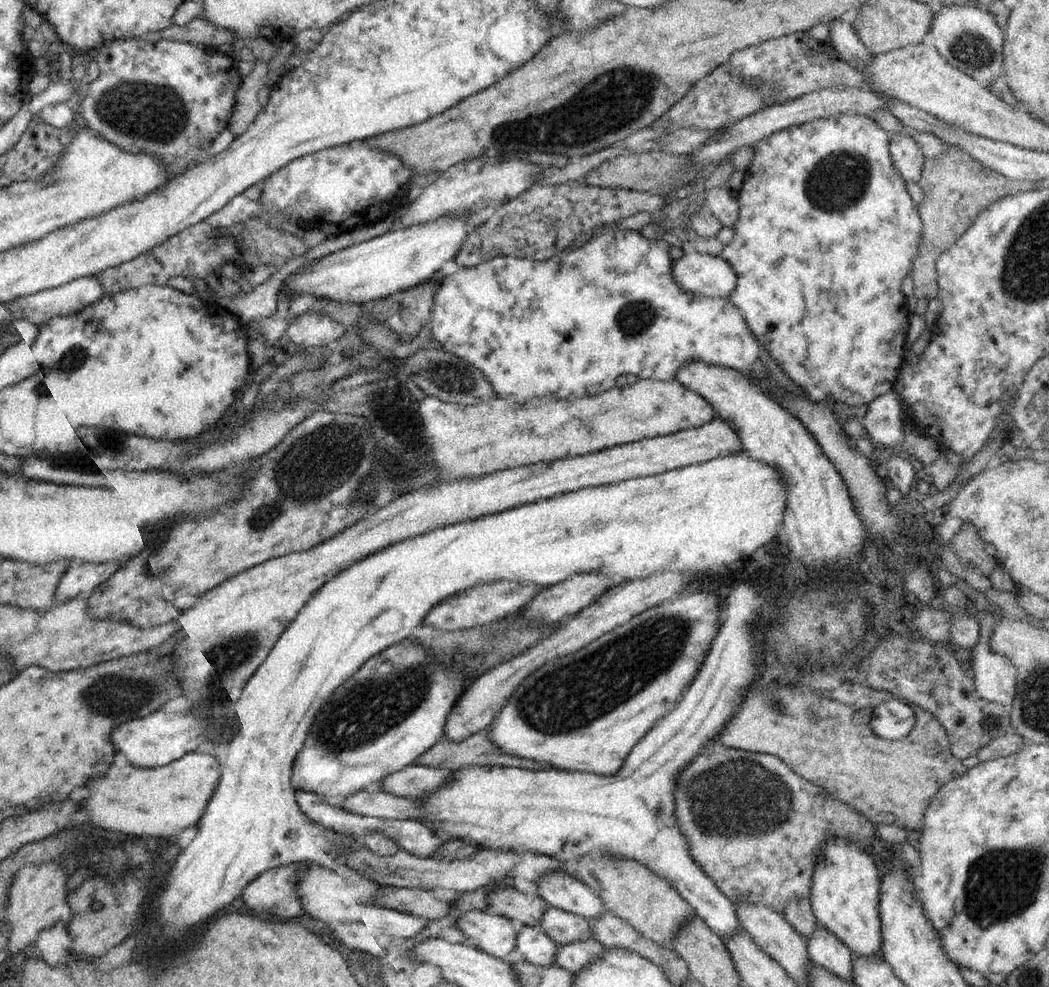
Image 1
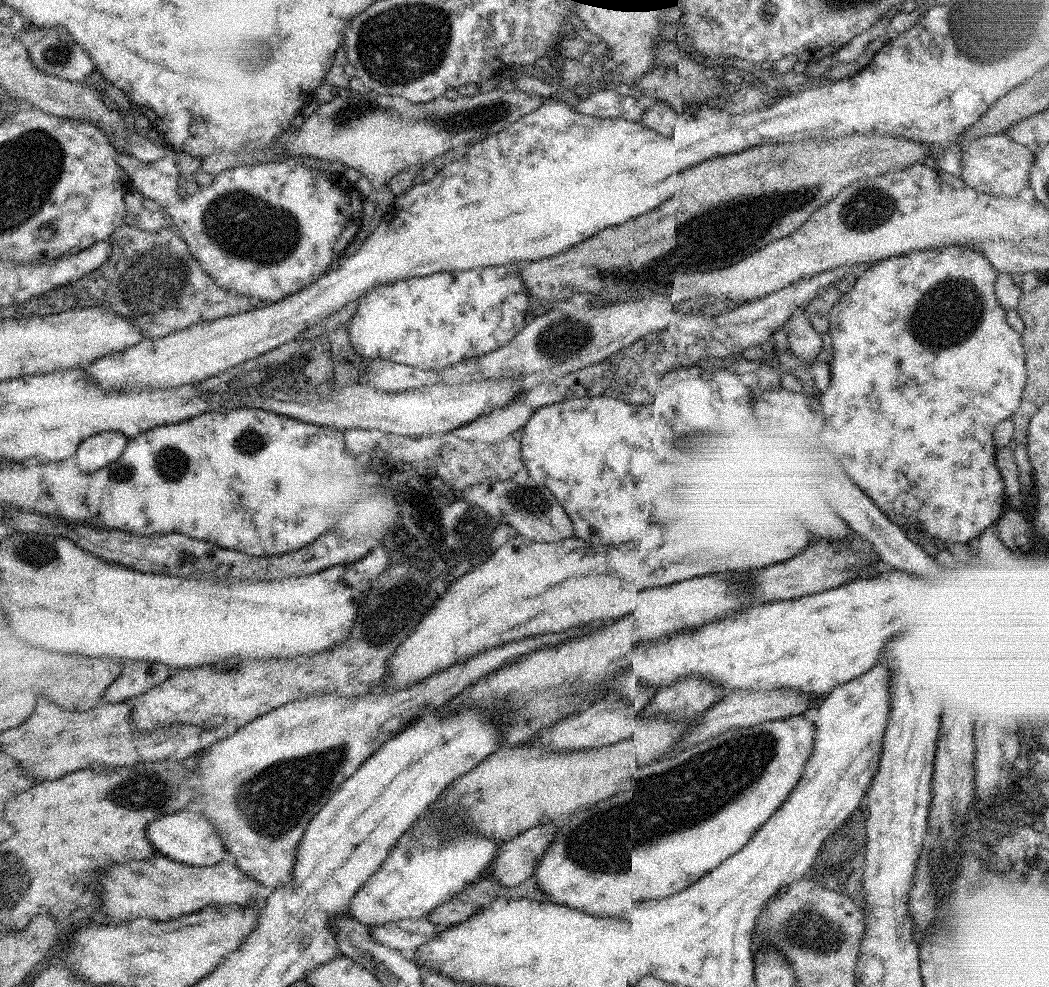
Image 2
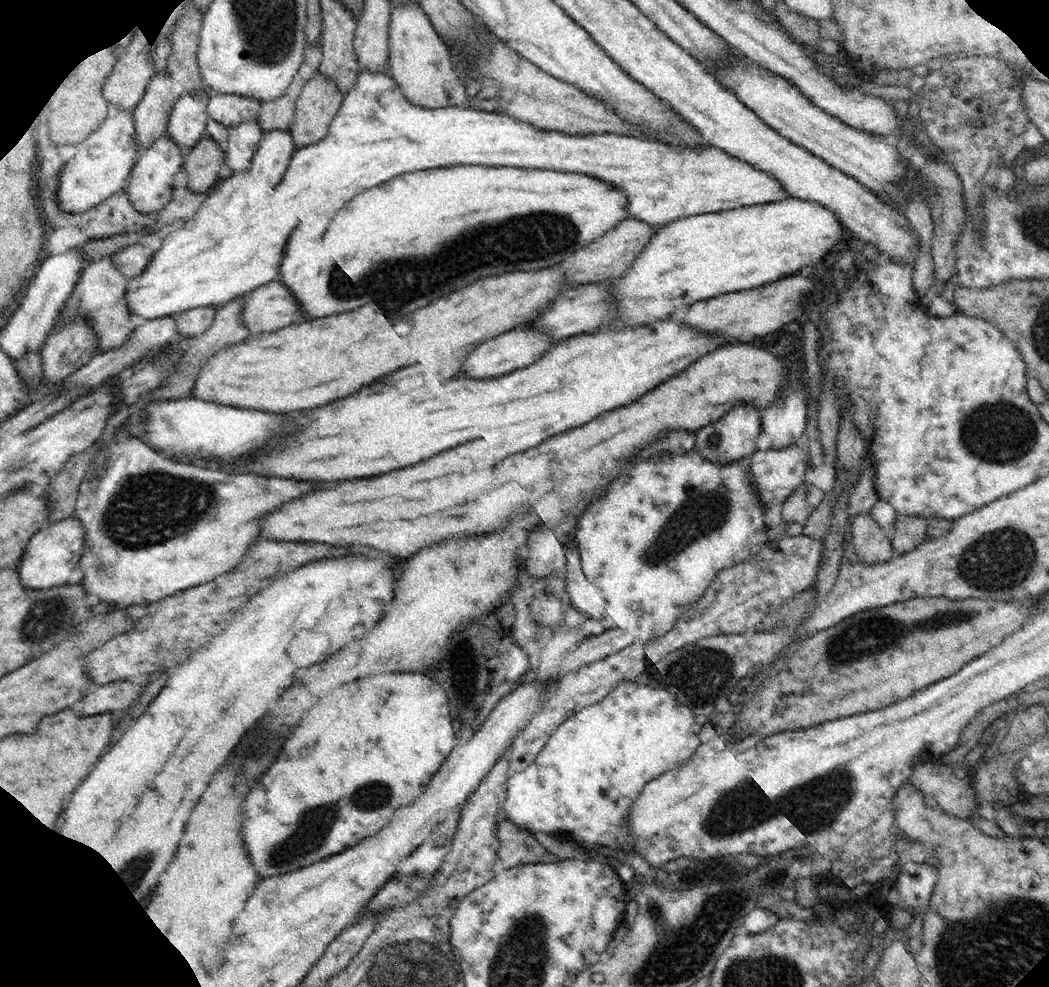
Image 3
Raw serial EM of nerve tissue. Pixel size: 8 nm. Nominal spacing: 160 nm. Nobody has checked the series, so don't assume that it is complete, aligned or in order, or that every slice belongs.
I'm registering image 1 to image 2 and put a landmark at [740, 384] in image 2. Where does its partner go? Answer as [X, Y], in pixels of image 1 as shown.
[640, 255]

